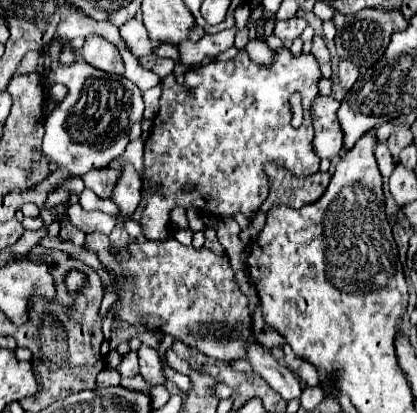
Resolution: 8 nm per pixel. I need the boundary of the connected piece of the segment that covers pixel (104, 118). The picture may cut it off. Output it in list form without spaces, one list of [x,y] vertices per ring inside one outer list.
[[[54,40],[48,48],[52,64],[48,78],[68,86],[68,96],[56,104],[44,122],[46,134],[42,142],[42,152],[52,158],[58,168],[66,168],[72,176],[82,176],[88,170],[104,168],[114,158],[118,158],[128,146],[128,134],[134,122],[142,120],[144,100],[140,88],[126,76],[108,74],[96,70],[84,60],[74,64],[60,62],[62,46]]]

